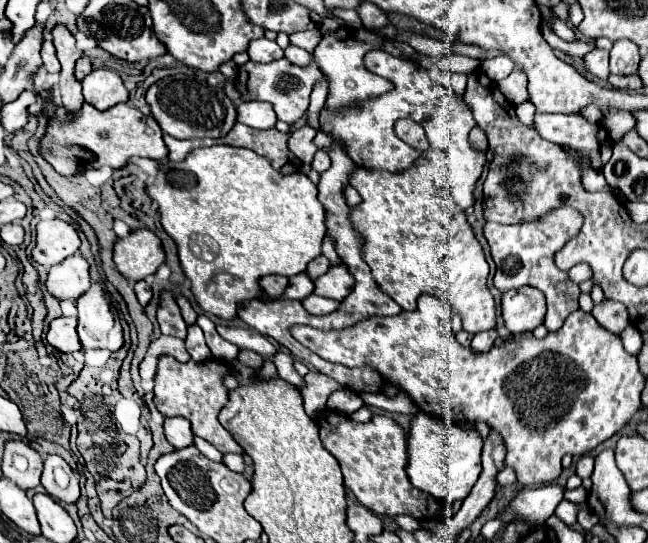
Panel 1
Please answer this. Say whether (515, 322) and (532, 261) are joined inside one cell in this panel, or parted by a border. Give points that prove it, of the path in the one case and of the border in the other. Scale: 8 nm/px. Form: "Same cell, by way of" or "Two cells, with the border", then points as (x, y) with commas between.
Two cells, with the border (503, 293), (521, 287), (534, 287), (541, 290), (544, 293), (547, 304), (544, 325)

